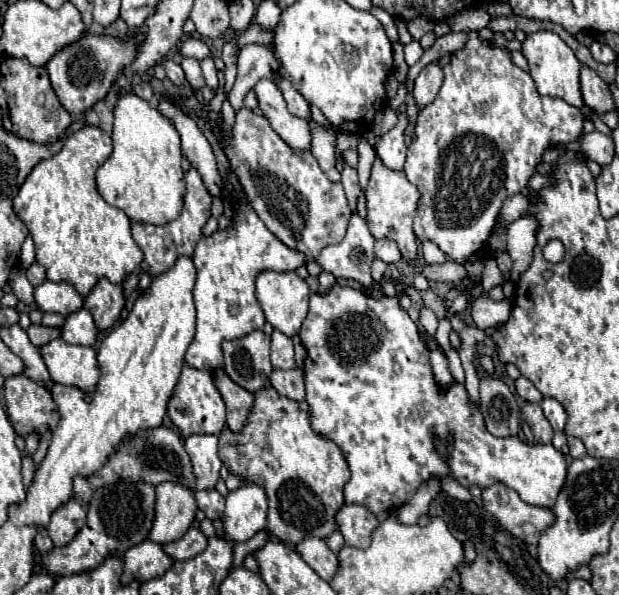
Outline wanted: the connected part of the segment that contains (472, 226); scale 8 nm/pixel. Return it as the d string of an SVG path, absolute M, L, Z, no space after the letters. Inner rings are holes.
M469 32L467 34L467 42L461 50L453 52L451 54L451 62L447 66L443 66L443 84L441 84L441 90L437 94L437 98L425 106L421 112L419 112L419 118L415 122L415 138L413 142L407 146L407 162L405 162L405 174L407 174L407 180L411 184L417 186L417 190L421 192L421 198L419 198L419 206L415 210L415 236L419 240L433 240L451 260L463 264L471 254L475 252L481 252L485 248L485 242L495 226L495 218L503 206L503 200L511 194L517 194L521 192L527 182L531 180L531 176L537 174L537 166L541 164L541 158L545 154L545 150L549 146L555 146L555 144L569 144L569 142L575 142L581 134L583 134L583 114L579 108L575 106L569 106L565 100L559 100L559 98L543 98L539 96L537 88L535 88L535 82L531 78L529 72L523 72L519 66L513 64L511 60L511 50L507 48L499 48L495 46L493 42L487 42L487 40L481 40L477 32Z

